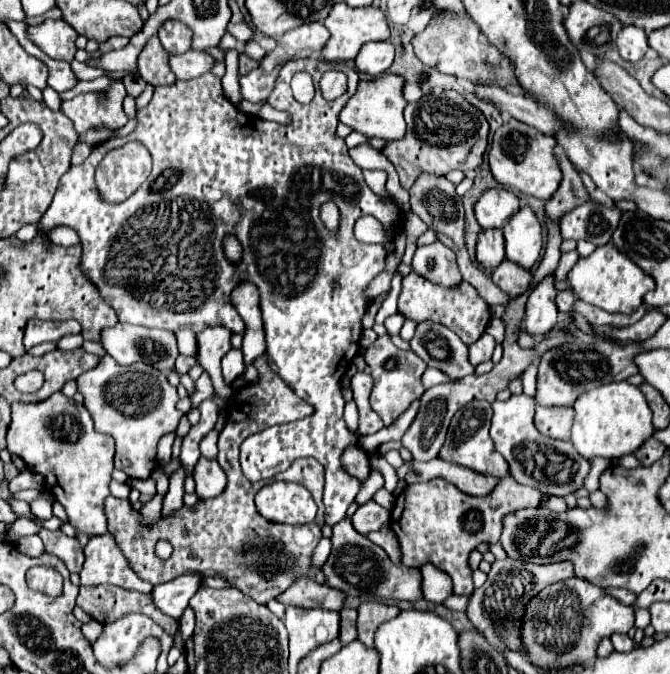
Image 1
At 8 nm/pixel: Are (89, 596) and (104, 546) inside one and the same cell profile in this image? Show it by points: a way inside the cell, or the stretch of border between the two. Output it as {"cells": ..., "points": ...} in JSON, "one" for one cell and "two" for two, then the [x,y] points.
{"cells":"two","points":[[81,586],[93,587],[100,586],[103,584],[112,584],[113,586],[128,590],[129,592],[151,594]]}

